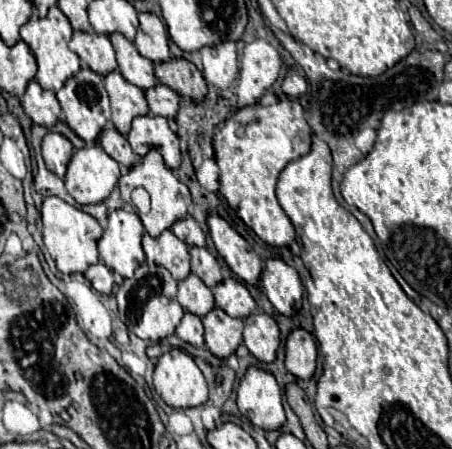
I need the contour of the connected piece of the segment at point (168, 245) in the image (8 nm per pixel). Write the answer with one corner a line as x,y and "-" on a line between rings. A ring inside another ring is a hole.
165,230
157,238
145,234
143,250
149,262
165,266
175,280
185,280
189,276
189,246
171,230

